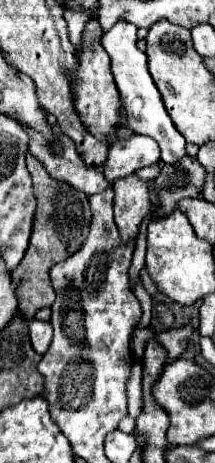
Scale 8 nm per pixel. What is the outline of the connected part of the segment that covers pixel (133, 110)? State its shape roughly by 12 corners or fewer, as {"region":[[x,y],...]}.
{"region":[[120,20],[102,34],[122,126],[160,144],[178,164],[186,140],[162,104],[136,26]]}

